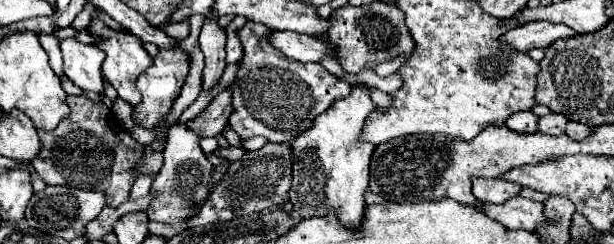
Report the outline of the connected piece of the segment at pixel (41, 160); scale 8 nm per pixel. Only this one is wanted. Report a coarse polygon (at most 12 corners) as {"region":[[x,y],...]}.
{"region":[[102,101],[38,131],[46,185],[130,199],[144,147]]}

